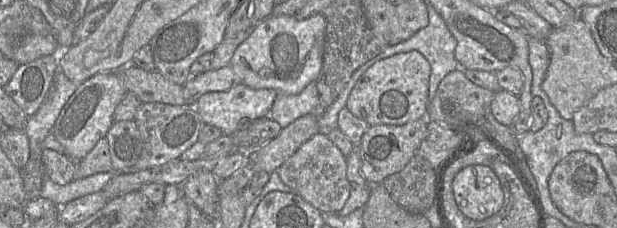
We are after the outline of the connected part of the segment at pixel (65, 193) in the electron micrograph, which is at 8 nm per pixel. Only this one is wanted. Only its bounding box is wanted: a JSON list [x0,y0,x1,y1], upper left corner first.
[40,170,115,207]

